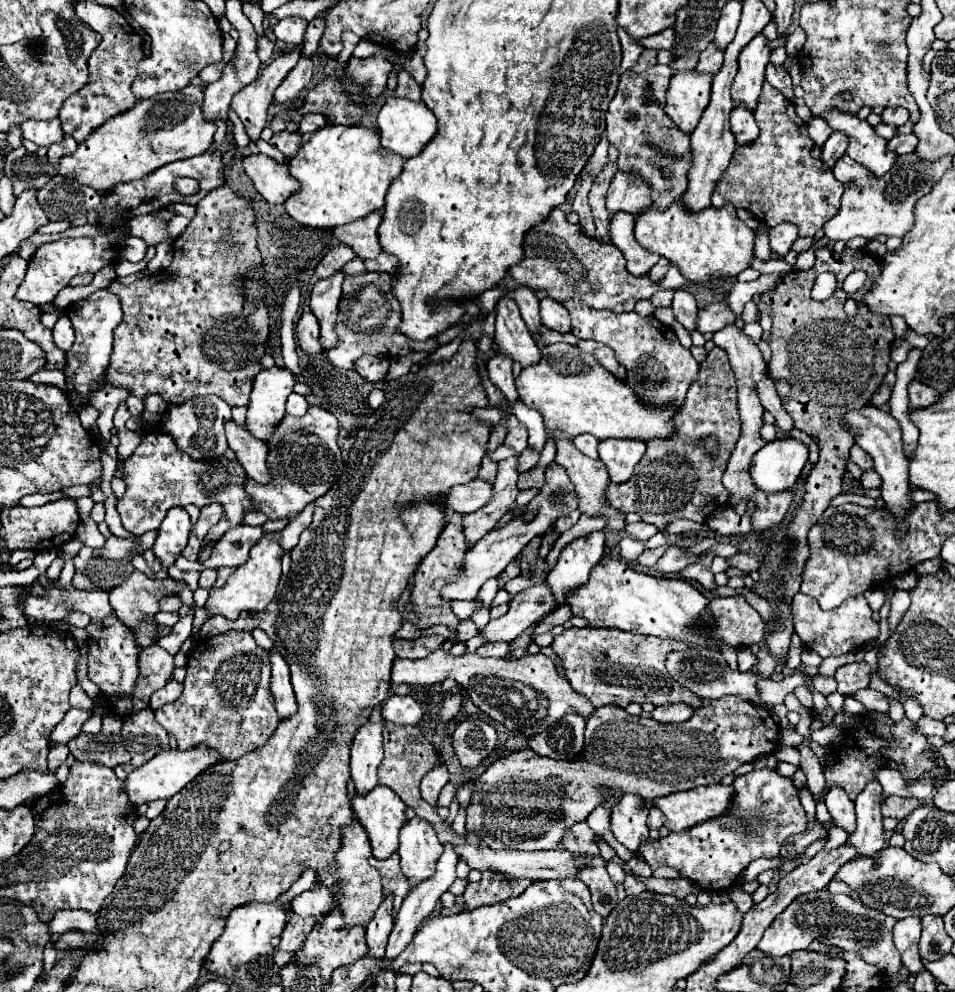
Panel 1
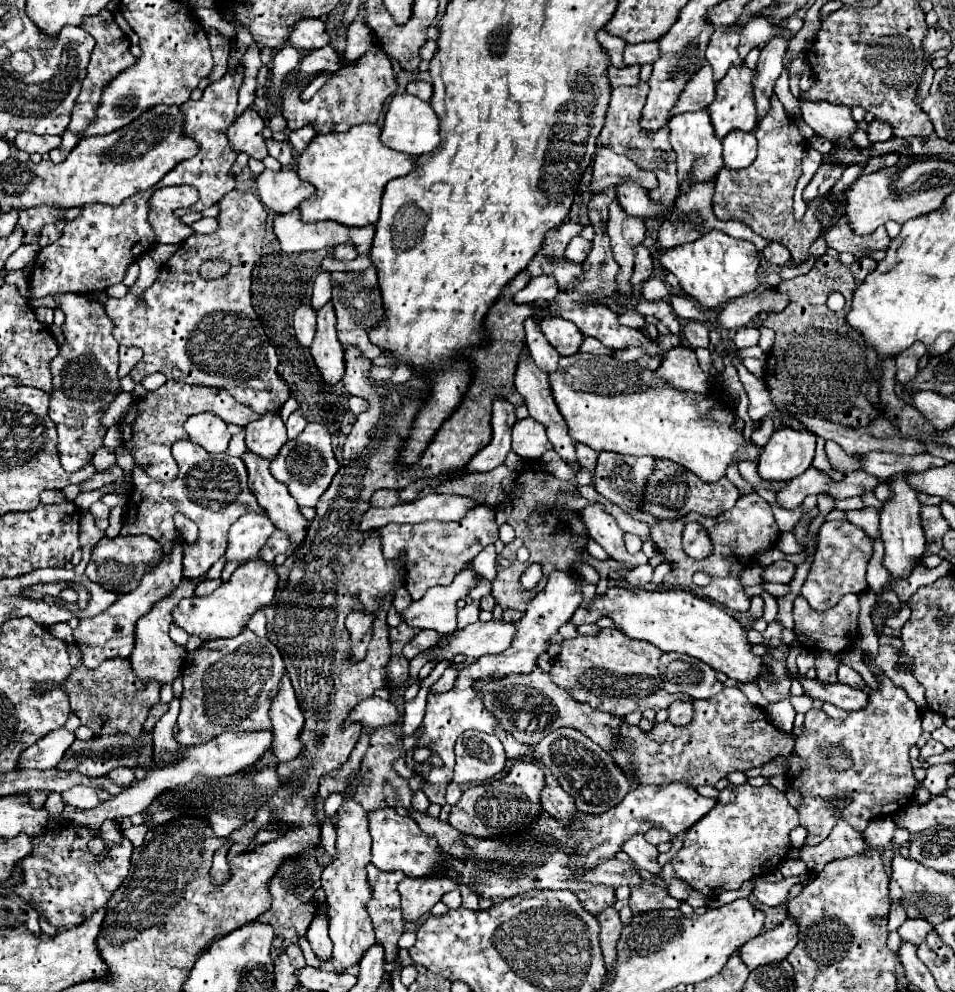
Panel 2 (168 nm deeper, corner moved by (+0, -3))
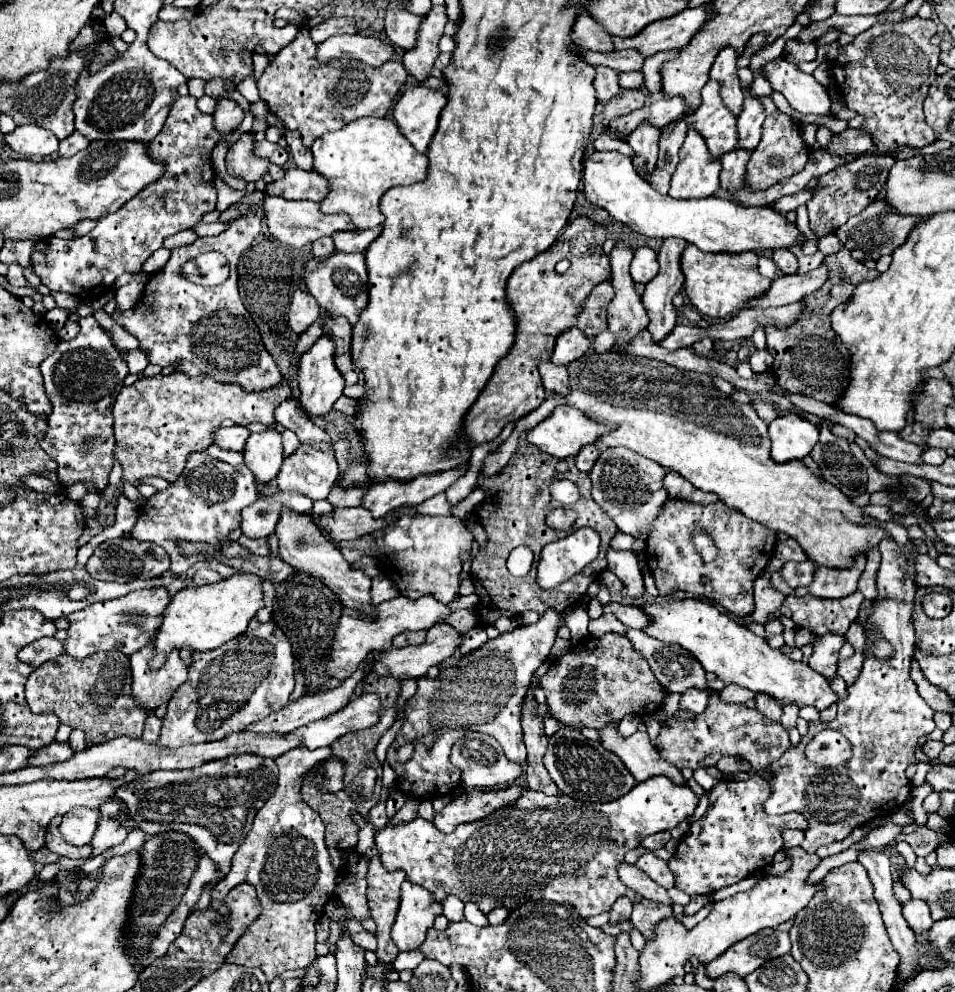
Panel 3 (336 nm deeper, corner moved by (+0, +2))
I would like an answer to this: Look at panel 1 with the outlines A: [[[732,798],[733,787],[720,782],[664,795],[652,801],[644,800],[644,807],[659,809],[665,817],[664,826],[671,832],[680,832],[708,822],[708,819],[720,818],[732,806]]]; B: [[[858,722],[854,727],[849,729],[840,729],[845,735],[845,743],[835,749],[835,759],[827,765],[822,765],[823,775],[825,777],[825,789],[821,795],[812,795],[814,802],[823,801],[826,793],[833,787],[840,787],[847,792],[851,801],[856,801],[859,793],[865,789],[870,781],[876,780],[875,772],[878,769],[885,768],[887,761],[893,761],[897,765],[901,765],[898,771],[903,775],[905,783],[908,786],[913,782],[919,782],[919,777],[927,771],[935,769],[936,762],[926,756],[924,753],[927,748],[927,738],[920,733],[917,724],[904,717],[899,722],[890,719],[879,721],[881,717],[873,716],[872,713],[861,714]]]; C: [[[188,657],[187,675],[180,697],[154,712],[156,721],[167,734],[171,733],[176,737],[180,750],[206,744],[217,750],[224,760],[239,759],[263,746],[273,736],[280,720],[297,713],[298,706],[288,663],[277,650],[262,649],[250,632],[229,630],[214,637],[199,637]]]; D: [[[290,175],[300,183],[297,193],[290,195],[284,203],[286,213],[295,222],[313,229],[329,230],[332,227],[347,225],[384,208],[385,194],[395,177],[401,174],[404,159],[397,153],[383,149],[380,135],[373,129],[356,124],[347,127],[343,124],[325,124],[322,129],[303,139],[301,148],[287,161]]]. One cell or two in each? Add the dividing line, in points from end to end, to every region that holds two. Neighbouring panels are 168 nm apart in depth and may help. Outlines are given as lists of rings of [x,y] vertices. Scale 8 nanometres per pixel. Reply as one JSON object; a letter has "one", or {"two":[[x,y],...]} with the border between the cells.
{"A":"one","B":"one","C":{"two":[[271,651],[269,689],[276,715],[280,719]]},"D":"one"}

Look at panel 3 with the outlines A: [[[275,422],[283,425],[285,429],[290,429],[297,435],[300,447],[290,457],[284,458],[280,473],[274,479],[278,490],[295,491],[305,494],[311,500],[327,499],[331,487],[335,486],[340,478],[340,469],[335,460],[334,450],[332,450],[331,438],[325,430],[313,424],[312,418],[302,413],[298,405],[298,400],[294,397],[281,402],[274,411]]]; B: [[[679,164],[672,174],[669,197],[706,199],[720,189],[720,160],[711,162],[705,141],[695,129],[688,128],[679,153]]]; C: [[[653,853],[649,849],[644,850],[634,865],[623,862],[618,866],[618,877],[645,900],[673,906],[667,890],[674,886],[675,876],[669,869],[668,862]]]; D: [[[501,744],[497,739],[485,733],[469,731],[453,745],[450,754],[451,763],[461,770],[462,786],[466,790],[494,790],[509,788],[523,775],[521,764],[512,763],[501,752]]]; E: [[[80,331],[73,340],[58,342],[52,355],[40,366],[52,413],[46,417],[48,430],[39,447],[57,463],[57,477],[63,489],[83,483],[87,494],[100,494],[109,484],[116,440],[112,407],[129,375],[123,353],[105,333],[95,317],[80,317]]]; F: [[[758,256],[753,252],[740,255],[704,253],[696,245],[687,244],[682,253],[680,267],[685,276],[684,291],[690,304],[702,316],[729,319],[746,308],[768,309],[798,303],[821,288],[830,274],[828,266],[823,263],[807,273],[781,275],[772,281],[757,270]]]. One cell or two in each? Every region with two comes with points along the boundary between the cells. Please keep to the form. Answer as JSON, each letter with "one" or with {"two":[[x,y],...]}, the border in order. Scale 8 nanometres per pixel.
{"A":{"two":[[300,444],[304,443],[321,451],[331,450]]},"B":"one","C":{"two":[[635,865],[651,878],[666,890]]},"D":"one","E":"one","F":{"two":[[772,281],[766,292],[753,299],[747,305],[748,307]]}}

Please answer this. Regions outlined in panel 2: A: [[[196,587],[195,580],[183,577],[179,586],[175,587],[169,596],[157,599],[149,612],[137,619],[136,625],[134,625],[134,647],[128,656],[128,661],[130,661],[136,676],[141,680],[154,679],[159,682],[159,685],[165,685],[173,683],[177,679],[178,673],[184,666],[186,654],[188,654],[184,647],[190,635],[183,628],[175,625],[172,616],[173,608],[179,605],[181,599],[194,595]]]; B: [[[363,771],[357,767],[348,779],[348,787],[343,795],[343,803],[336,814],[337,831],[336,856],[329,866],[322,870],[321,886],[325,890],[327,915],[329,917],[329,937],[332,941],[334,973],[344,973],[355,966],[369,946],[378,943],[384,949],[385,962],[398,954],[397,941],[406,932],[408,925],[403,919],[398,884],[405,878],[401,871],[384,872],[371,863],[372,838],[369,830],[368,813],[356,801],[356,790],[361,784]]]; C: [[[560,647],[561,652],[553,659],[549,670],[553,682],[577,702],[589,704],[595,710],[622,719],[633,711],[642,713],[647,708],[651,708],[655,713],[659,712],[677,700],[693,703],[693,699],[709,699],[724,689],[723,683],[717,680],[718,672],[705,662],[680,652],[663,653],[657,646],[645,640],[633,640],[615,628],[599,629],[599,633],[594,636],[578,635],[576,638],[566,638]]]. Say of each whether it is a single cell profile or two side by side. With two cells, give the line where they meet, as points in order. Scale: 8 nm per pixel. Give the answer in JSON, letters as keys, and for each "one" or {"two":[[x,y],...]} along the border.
{"A":{"two":[[173,621],[168,626],[168,634],[177,644],[184,646]]},"B":{"two":[[370,863],[365,867],[366,878],[372,887],[367,913],[376,942]]},"C":{"two":[[663,653],[658,662],[659,679],[663,686],[673,693],[686,693],[692,699]]}}

